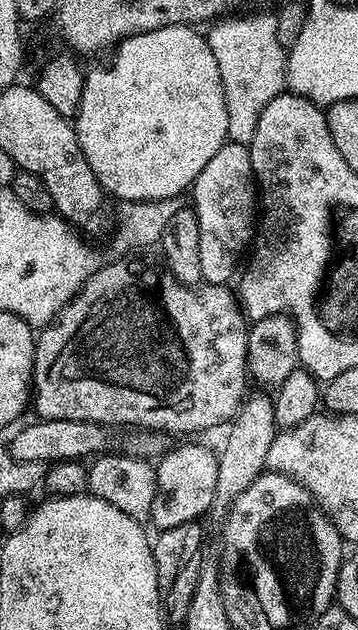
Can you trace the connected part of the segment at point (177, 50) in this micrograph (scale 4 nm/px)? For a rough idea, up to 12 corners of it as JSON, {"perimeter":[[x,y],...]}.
{"perimeter":[[199,29],[124,39],[84,75],[105,195],[176,198],[228,141]]}

